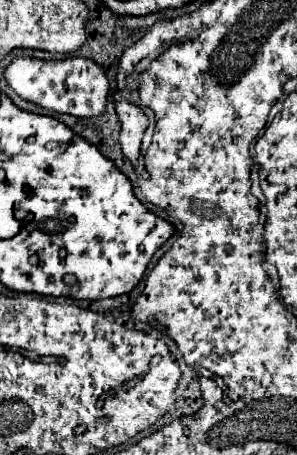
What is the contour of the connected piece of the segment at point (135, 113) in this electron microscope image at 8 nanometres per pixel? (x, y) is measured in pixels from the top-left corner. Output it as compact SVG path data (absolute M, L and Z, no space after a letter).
M126 101L116 105L116 113L118 119L122 123L122 131L120 131L120 145L124 155L130 159L134 167L138 165L140 157L140 145L142 145L142 137L144 131L148 127L148 119L144 115L144 111L140 107L134 107Z

